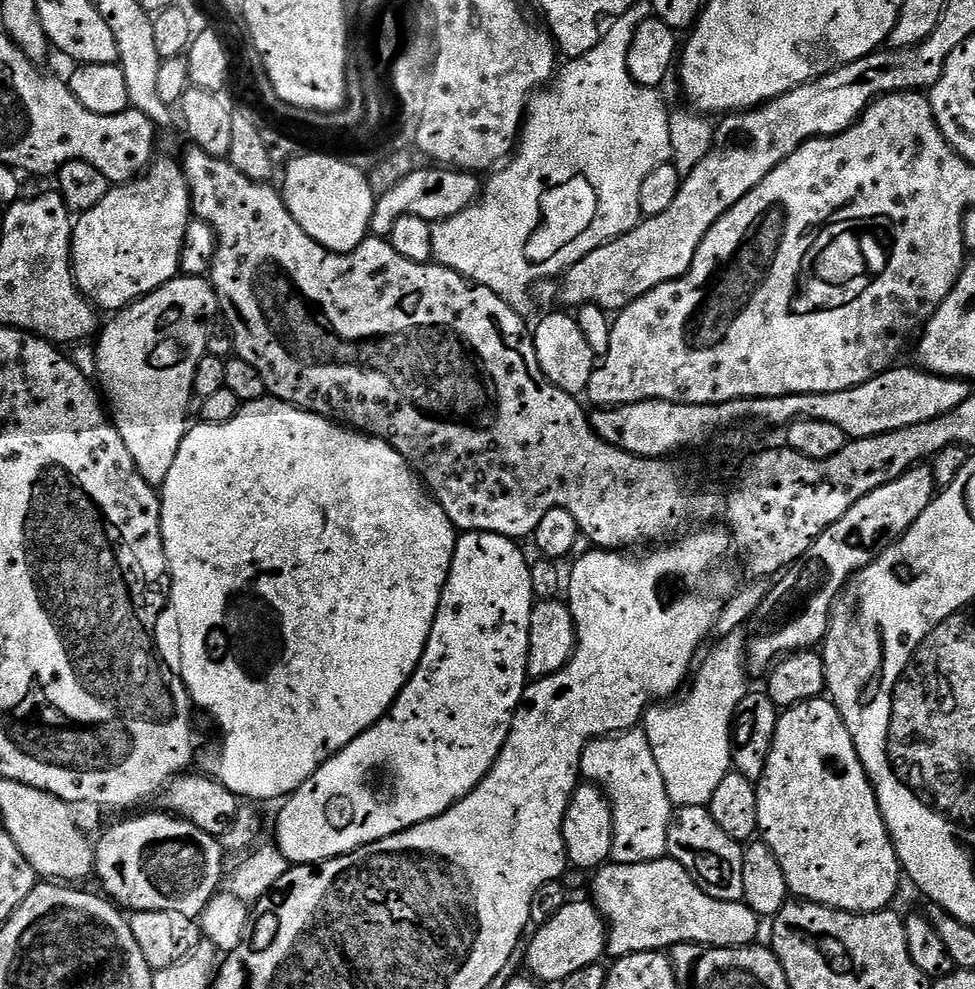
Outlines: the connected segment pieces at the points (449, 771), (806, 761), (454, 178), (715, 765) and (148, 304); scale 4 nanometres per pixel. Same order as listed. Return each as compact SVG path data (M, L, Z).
M465 532L457 539L452 569L444 587L444 593L438 606L438 614L434 618L434 626L430 630L430 638L426 642L426 650L420 665L408 684L400 691L399 698L392 703L392 708L370 730L363 732L350 746L346 746L336 755L331 756L320 769L313 774L297 792L283 801L284 809L276 820L276 837L274 843L289 865L323 864L325 860L332 860L335 856L345 856L357 852L367 844L378 842L382 838L390 838L407 828L418 826L430 818L438 818L446 810L453 808L462 798L473 792L484 781L494 766L506 738L512 729L512 718L520 701L524 699L524 690L529 683L528 675L528 635L530 634L530 614L534 597L532 594L532 570L530 560L524 557L517 541L510 536L499 536L493 532Z
M831 699L807 700L796 704L793 708L786 708L780 712L780 720L776 724L774 742L770 746L770 758L766 758L766 770L756 784L758 794L758 836L778 858L778 866L782 866L782 874L786 874L789 893L793 897L809 900L811 904L821 904L827 908L836 908L840 912L883 912L896 896L902 881L900 859L896 847L892 845L892 836L888 833L886 822L880 813L876 791L868 781L866 770L858 758L858 750L854 746L854 738L850 738L850 730L846 730L846 722L842 722L842 714L836 709Z
M418 166L414 171L392 188L379 193L376 209L372 215L371 235L376 238L387 238L394 222L404 215L414 215L433 222L449 220L472 207L482 196L482 184L479 184L477 173L457 170L451 166Z
M739 630L721 635L717 640L717 644L709 650L708 657L699 661L691 681L692 689L690 684L687 691L675 702L664 702L649 708L642 721L642 731L650 742L650 750L654 750L654 762L658 762L662 782L666 782L666 794L670 794L673 805L682 808L706 806L710 798L714 798L714 790L718 790L722 778L726 778L726 774L732 768L732 715L738 702L742 702L742 698L750 691L745 633Z
M181 274L143 300L137 300L113 315L109 319L112 321L105 328L103 325L99 333L100 344L95 345L96 371L98 380L104 383L102 392L110 409L110 419L118 434L122 434L122 442L126 442L126 450L130 450L130 458L134 458L138 474L153 486L163 486L166 482L166 474L170 474L170 466L174 466L174 458L178 458L178 450L188 433L188 407L194 401L194 374L198 370L198 362L202 362L208 351L208 323L219 312L220 300L212 289L211 279Z

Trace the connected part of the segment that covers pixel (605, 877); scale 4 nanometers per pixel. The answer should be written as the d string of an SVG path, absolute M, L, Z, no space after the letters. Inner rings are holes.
M665 858L655 860L654 862L642 862L641 864L618 864L609 862L595 873L596 881L592 884L592 896L590 895L591 903L595 904L600 915L603 916L608 933L608 943L606 945L607 955L612 958L621 956L629 956L635 952L658 952L661 950L671 950L675 944L703 944L713 948L746 948L757 943L756 935L760 932L761 917L757 916L754 910L750 910L747 904L735 900L734 902L726 902L725 900L715 900L710 898L710 894L706 894L694 882L694 878L690 878L690 874L683 868L678 861Z

